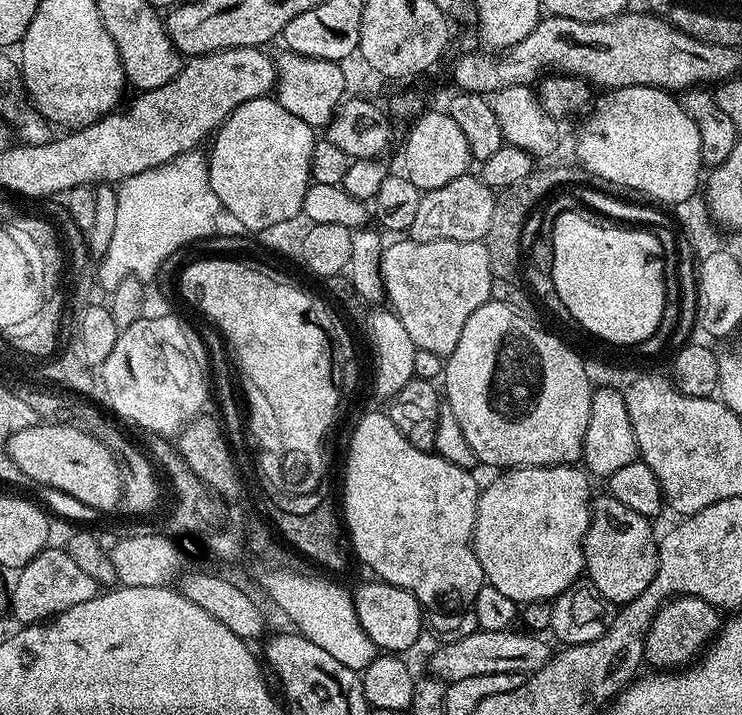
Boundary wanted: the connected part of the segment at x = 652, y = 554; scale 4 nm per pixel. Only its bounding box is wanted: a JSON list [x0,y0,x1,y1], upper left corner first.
[584,495,657,604]

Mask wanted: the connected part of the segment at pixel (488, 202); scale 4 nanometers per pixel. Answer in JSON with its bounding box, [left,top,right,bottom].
[410,174,497,242]

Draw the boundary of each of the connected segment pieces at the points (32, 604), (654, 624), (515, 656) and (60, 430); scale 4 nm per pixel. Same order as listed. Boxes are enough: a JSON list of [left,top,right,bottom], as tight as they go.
[[10,547,98,626],[643,596,722,670],[427,630,554,685],[8,422,121,514]]

